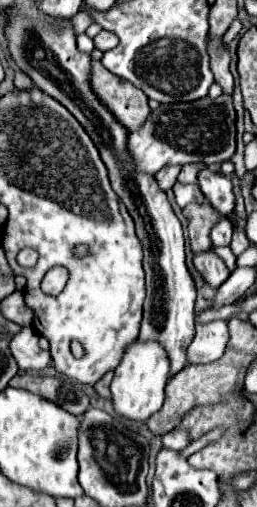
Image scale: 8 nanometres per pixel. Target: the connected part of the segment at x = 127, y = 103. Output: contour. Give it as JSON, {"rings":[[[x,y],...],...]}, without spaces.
{"rings":[[[92,62],[92,88],[108,110],[132,132],[138,130],[150,114],[146,94],[124,78],[116,78],[100,62]]]}

